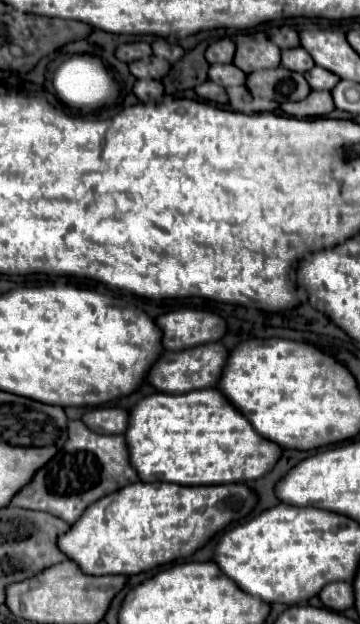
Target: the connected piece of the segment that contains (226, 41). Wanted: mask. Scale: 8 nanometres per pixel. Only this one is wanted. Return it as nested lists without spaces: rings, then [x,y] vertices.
[[[222,38],[222,40],[208,46],[206,60],[210,64],[230,64],[234,58],[234,52],[236,52],[234,42],[230,38]]]

